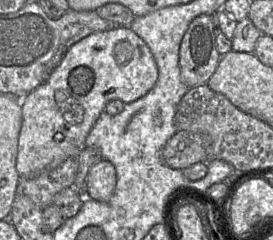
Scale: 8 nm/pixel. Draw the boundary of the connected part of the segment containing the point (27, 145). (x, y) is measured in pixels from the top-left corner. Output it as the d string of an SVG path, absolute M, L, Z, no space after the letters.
M115 28L105 32L93 33L77 43L75 43L65 54L59 66L52 72L46 82L38 86L21 99L22 106L22 127L19 135L18 156L16 169L21 180L27 180L39 176L40 174L52 170L62 164L69 157L79 155L86 147L85 141L93 126L105 111L107 104L113 100L121 100L124 103L132 103L145 96L153 89L158 80L158 68L155 59L147 44L130 28Z

